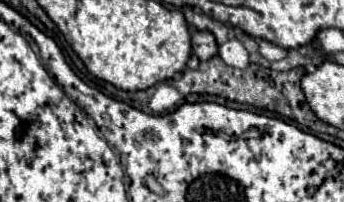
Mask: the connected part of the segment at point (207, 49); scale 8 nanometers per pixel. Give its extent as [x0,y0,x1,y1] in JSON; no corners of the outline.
[192,31,218,61]

